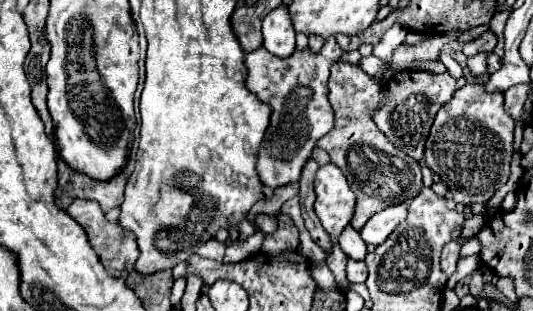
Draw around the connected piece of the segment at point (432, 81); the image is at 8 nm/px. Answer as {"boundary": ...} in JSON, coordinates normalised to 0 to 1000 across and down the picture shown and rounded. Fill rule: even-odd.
{"boundary":[[[747,232],[728,257],[728,328],[717,328],[705,367],[698,373],[705,392],[705,412],[747,482],[758,482],[758,495],[780,508],[780,521],[792,521],[795,463],[807,424],[807,405],[814,392],[814,373],[829,347],[829,334],[848,315],[852,289],[856,289],[856,257],[841,232],[833,238]]]}

